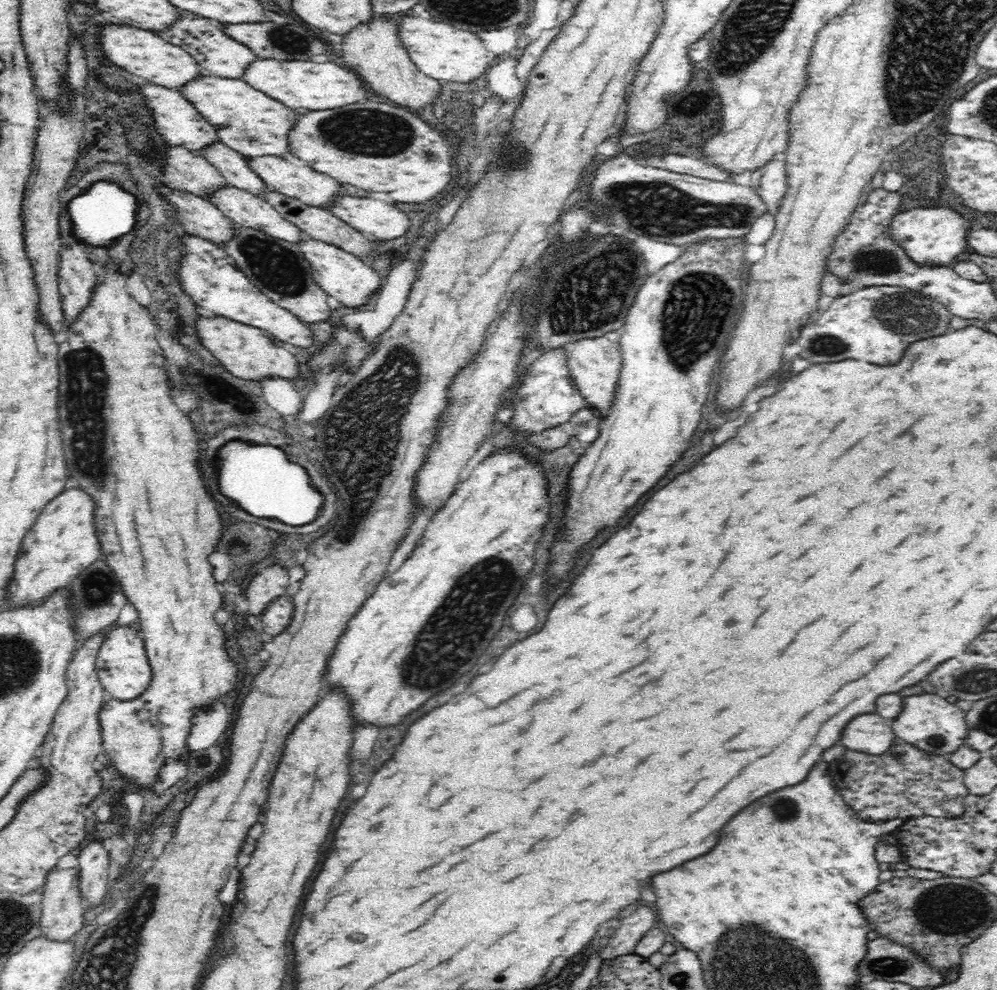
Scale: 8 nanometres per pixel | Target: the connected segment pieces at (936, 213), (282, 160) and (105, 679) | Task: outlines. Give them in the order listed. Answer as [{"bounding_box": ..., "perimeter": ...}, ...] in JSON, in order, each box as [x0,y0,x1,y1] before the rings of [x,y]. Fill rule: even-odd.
[{"bounding_box":[885,206,970,268],"perimeter":[[[948,206],[916,207],[896,213],[885,234],[898,248],[904,251],[905,259],[919,268],[949,267],[950,262],[967,250],[965,232],[970,222],[962,214]]]},{"bounding_box":[248,156,346,211],"perimeter":[[[263,156],[262,158],[248,159],[248,163],[273,192],[292,197],[308,206],[330,211],[336,200],[346,196],[346,190],[342,188],[341,182],[323,172],[316,171],[307,164],[299,163],[292,157]]]},{"bounding_box":[96,626,154,703],"perimeter":[[[116,626],[108,634],[106,642],[100,648],[96,660],[96,668],[102,686],[107,690],[108,698],[120,700],[122,703],[128,700],[136,700],[150,686],[154,669],[145,649],[145,642],[138,637],[136,630],[128,626]]]}]

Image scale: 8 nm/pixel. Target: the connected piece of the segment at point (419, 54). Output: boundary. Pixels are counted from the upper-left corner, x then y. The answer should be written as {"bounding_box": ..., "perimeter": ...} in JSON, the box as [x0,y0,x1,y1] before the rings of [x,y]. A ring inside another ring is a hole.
{"bounding_box":[400,14,498,84],"perimeter":[[[407,14],[400,16],[400,36],[404,47],[414,65],[425,75],[439,82],[458,82],[458,84],[470,84],[476,78],[480,78],[490,65],[498,60],[498,55],[490,52],[482,40],[478,38],[474,30],[464,29],[454,23],[448,24],[434,18],[424,19]]]}

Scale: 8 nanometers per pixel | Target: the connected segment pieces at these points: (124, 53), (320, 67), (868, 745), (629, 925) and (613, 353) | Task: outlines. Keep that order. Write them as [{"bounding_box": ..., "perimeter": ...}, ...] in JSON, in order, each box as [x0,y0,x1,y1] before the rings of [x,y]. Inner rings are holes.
[{"bounding_box":[99,21,206,91],"perimeter":[[[117,21],[101,28],[99,46],[113,64],[126,68],[128,72],[145,78],[150,83],[170,90],[182,91],[184,87],[192,83],[192,80],[206,75],[196,57],[180,46],[164,40],[163,37],[150,30],[122,25]]]},{"bounding_box":[243,58,372,112],"perimeter":[[[270,58],[256,60],[256,62],[250,64],[249,68],[244,72],[243,79],[248,84],[251,84],[252,87],[260,89],[260,91],[268,94],[268,96],[271,96],[273,99],[279,99],[280,102],[299,111],[316,112],[332,110],[332,108],[342,108],[350,104],[361,103],[368,100],[368,94],[372,92],[354,70],[346,66],[340,68],[338,64],[330,64],[330,62],[326,64],[322,58],[309,62],[287,62],[272,60]]]},{"bounding_box":[842,714,896,756],"perimeter":[[[868,714],[848,724],[842,736],[842,744],[866,755],[883,756],[896,744],[896,734],[890,720],[878,714]]]},{"bounding_box":[600,907,656,964],"perimeter":[[[650,907],[638,908],[628,918],[622,920],[622,926],[618,928],[616,936],[608,942],[606,948],[600,948],[601,962],[610,964],[610,960],[616,960],[620,956],[635,954],[638,942],[644,938],[646,932],[650,932],[656,926],[656,912]]]},{"bounding_box":[568,336,623,410],"perimeter":[[[605,336],[588,338],[568,343],[568,363],[570,363],[572,379],[576,381],[581,396],[590,408],[609,410],[616,399],[619,387],[620,372],[623,368],[623,356],[619,343],[608,341]]]}]

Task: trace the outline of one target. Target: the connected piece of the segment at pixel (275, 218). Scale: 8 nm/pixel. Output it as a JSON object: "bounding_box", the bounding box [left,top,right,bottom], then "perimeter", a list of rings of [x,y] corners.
{"bounding_box":[210,186,308,245],"perimeter":[[[230,186],[222,188],[210,201],[238,227],[241,225],[266,230],[272,237],[300,245],[308,239],[305,232],[281,214],[264,198]]]}

